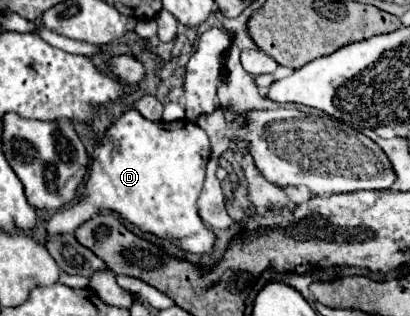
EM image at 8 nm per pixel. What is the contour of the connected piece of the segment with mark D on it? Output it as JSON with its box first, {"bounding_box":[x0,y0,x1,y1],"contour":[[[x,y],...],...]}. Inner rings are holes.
{"bounding_box":[48,107,214,253],"contour":[[[132,107],[106,129],[92,153],[82,197],[54,211],[48,221],[48,233],[74,233],[98,211],[110,209],[142,231],[180,243],[186,251],[208,253],[214,245],[214,233],[202,223],[196,209],[208,157],[208,135],[196,123],[188,119],[154,123]]]}

